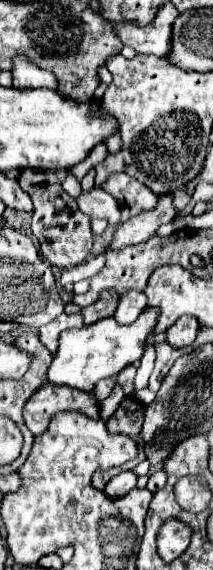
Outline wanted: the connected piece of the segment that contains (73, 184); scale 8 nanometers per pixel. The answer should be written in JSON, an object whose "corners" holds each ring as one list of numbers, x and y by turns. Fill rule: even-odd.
{"corners":[[70,169,66,171,66,179,62,181,62,187,64,187,64,191,66,191,66,193,70,193,72,197,76,197,78,193,82,193,82,189,80,189,80,181,72,175,72,171,70,171]]}

